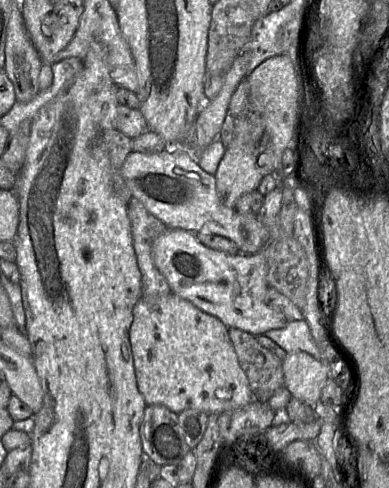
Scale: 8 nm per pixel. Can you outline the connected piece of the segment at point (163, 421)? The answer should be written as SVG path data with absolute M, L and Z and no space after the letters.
M147 405L140 425L144 457L158 466L178 466L192 449L185 440L178 416L162 405Z

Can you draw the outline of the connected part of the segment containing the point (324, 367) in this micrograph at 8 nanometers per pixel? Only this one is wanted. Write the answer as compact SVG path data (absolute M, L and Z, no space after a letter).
M299 351L287 353L283 360L284 385L293 397L315 406L330 378L330 363Z

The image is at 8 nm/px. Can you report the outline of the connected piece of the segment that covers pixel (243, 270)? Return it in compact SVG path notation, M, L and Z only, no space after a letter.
M172 228L154 239L152 255L172 293L217 317L228 328L237 328L258 336L287 325L286 318L265 302L269 283L268 266L263 252L229 254L204 246L195 233Z

